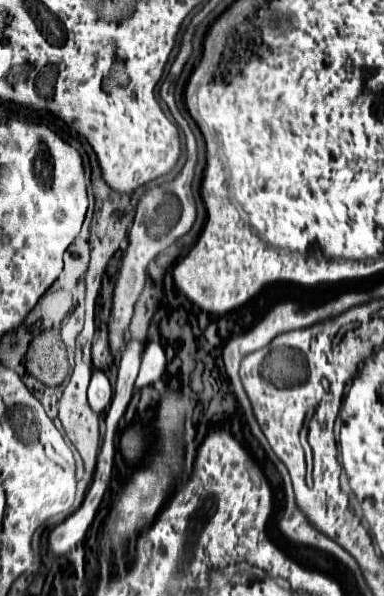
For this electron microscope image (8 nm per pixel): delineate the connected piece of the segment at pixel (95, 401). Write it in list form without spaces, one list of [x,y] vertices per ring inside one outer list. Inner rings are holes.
[[[95,370],[91,376],[91,384],[89,384],[89,406],[93,412],[101,414],[109,402],[111,402],[111,384],[107,380],[107,376],[101,370]]]

